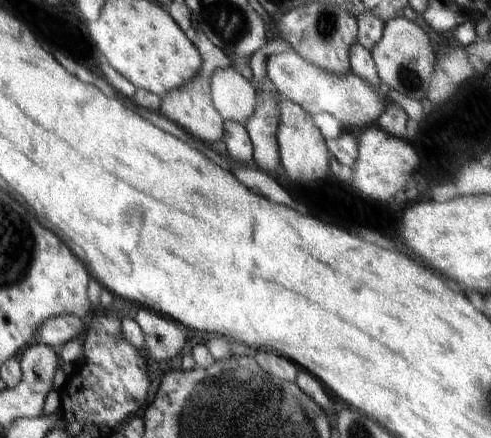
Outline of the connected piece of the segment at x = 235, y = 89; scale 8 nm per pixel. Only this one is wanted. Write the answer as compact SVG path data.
M235 68L216 69L210 83L210 92L213 105L224 120L231 120L245 125L254 114L258 95L251 84Z

